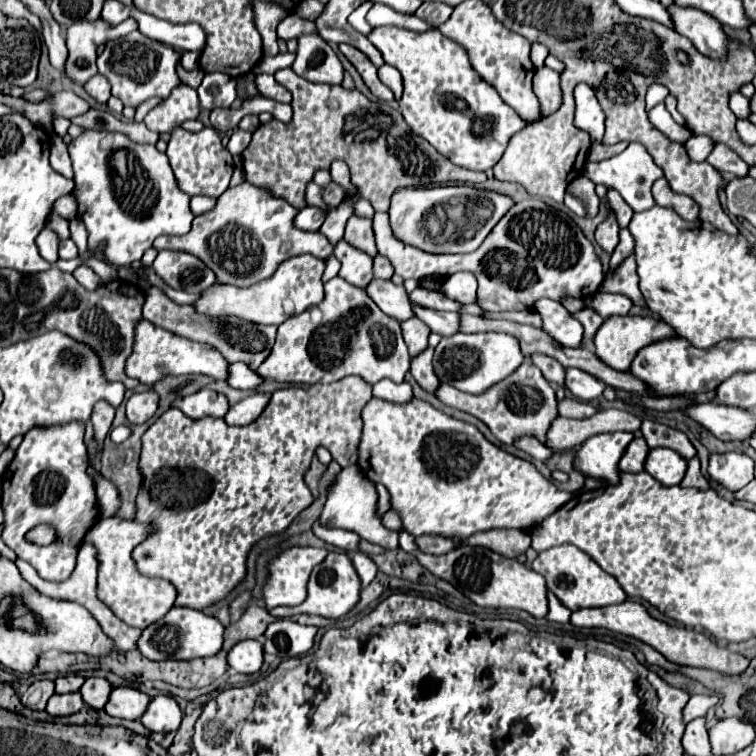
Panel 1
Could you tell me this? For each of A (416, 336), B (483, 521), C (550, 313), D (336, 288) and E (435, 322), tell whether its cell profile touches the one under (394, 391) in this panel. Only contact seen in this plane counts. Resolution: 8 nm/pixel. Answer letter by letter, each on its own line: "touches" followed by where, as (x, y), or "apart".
A: apart
B: touches (392, 402)
C: apart
D: touches (388, 379)
E: apart

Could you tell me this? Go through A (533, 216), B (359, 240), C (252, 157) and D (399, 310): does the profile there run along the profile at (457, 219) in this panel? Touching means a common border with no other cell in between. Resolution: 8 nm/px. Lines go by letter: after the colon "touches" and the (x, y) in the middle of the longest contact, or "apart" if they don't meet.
A: touches (441, 253)
B: apart
C: touches (427, 186)
D: apart

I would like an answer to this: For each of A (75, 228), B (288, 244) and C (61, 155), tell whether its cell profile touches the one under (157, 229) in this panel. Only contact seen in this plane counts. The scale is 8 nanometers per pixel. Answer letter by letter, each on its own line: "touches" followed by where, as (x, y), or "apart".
A: touches (86, 231)
B: touches (174, 235)
C: touches (71, 161)

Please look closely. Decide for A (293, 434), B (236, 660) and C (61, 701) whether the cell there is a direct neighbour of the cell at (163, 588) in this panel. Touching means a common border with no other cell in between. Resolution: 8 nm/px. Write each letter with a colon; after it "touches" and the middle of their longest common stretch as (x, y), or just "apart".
A: touches (135, 563)
B: apart
C: apart

